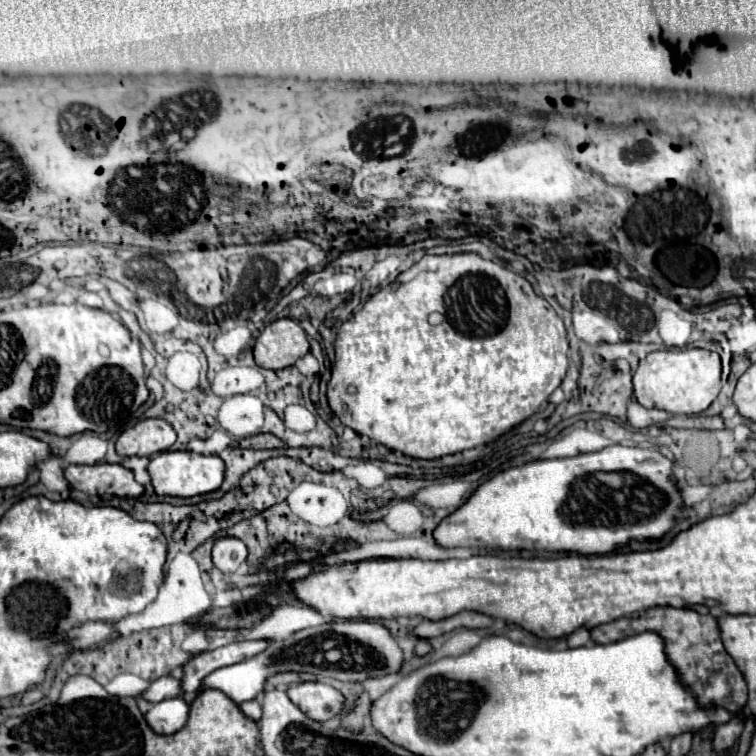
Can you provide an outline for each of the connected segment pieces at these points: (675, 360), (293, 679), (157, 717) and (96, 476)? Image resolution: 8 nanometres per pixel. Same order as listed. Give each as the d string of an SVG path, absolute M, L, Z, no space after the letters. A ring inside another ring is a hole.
M664 349L646 355L634 373L634 397L644 407L656 407L672 415L696 415L720 393L720 355L706 349Z
M282 673L278 677L270 677L270 681L266 682L266 689L276 687L276 685L296 685L300 683L300 675L298 673Z
M182 697L154 703L154 707L146 713L150 729L158 735L174 735L186 725L186 719L188 719L188 705Z
M68 465L64 469L64 475L72 489L92 497L140 497L144 493L144 487L134 481L132 471L124 469L122 465Z

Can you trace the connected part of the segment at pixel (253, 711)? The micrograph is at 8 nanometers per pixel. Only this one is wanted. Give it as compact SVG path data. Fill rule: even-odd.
M246 701L246 703L240 703L240 711L246 715L246 717L250 717L252 721L260 721L260 715L262 715L262 709L260 709L260 705L258 705L258 701Z

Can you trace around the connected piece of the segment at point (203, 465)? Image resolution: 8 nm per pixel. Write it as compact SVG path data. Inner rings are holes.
M162 451L152 455L148 473L156 495L172 497L194 497L216 491L224 481L224 461L216 455L198 455L192 451Z

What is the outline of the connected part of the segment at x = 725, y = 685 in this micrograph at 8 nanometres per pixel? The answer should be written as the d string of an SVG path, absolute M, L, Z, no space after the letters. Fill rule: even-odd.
M652 607L636 617L620 617L616 621L598 625L590 631L590 637L594 643L614 643L624 637L652 631L658 633L664 639L664 653L668 663L676 669L680 683L692 691L698 705L704 709L716 709L722 707L730 711L732 715L738 715L744 719L742 708L748 701L748 689L746 681L740 673L740 669L734 665L734 659L726 653L718 623L712 615L700 615L694 609L676 609L676 607Z

